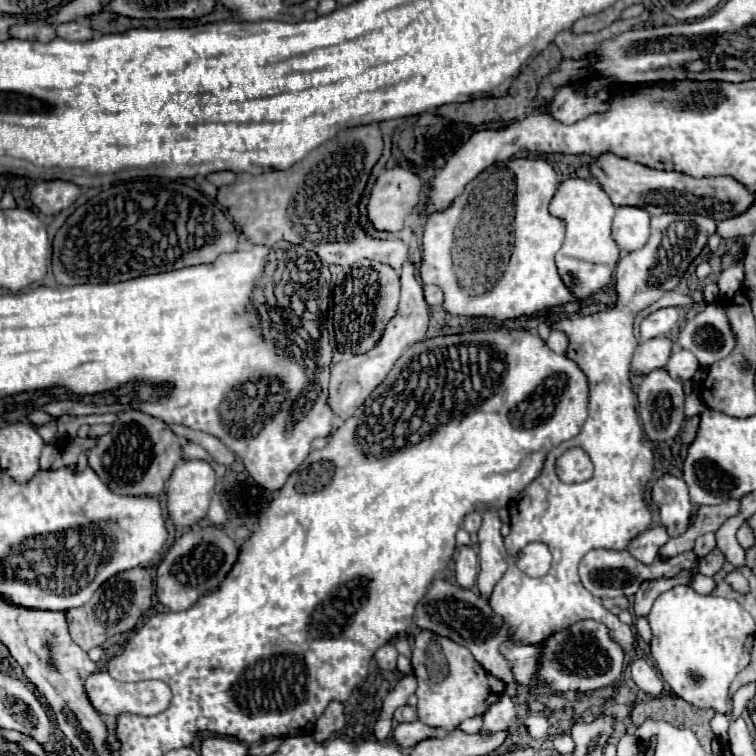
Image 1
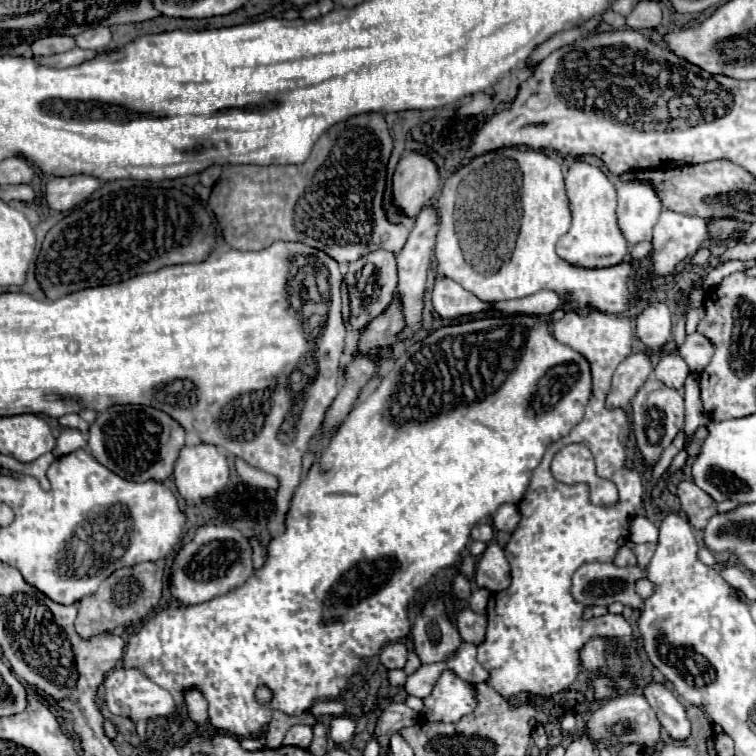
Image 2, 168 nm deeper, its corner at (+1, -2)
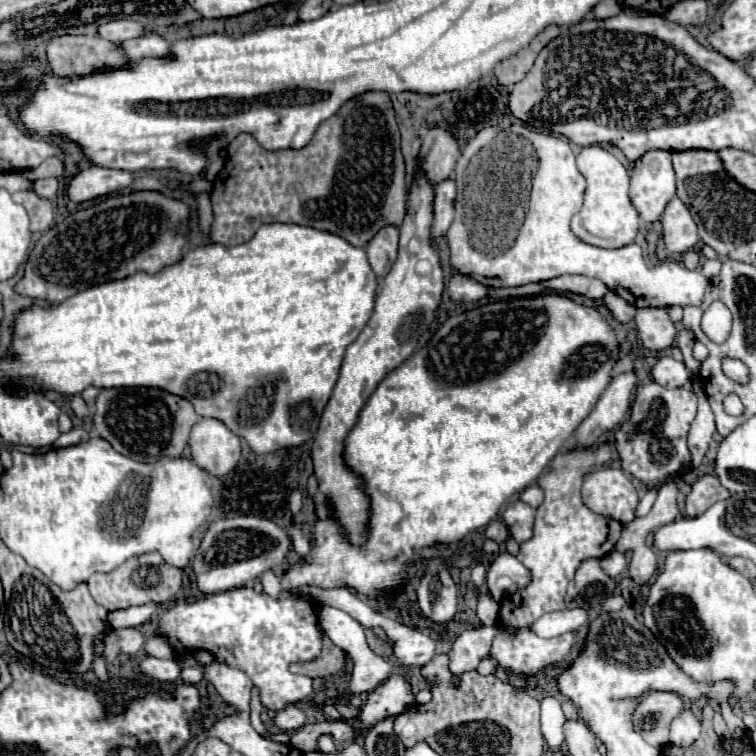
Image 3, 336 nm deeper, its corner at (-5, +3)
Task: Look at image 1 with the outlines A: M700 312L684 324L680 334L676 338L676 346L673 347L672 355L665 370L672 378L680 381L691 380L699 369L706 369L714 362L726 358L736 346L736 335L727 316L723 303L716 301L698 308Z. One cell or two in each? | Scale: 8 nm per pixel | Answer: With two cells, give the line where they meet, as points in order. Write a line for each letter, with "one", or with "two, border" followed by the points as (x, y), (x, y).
A: two, border (676, 346), (687, 349), (702, 368)

